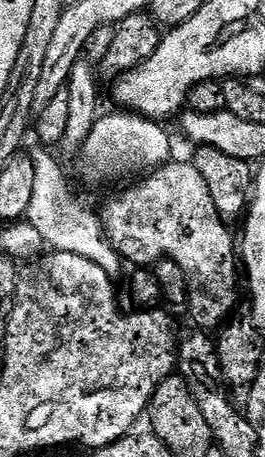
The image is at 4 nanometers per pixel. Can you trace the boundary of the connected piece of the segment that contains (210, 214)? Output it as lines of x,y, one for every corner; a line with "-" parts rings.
167,162
164,165
162,165
162,167
155,168
154,171
150,172
149,175
147,175
145,178
139,179
137,182
131,183
129,186
126,186
126,187
131,186
131,188
126,188
123,190
123,192
116,193
115,196
112,197
111,200
108,201
107,204
103,206
102,212
100,211
102,231
106,233
106,241
109,244
111,244
112,247
114,247
114,251
117,252
118,255
122,257
123,261
130,263
130,260
131,260
132,262
131,265
134,265
134,266
145,265
146,256
154,256
153,258
162,258
167,256
169,257
169,259
176,261
179,264
179,266
182,267
182,269
184,270
184,274
186,275
186,277
188,278
188,282
190,283
189,289
188,289
188,309
190,308
191,318
194,319
196,323
198,323
195,325
197,325
197,327
202,330
211,330
210,328
214,328
213,330
218,330
218,329
221,329
223,325
225,325
227,321
229,321
231,317
235,315
234,307
236,307
238,304
238,276
240,280
240,256
239,256
239,253
236,251
236,236
233,236
233,234
230,233
229,226
231,225
227,223
225,219
223,219
221,213
218,212
215,203
212,202
212,196
209,193
208,185
204,180
204,178
201,177
200,171
197,170
196,165
194,165
193,162
186,162
186,164
174,164
174,163
175,162

